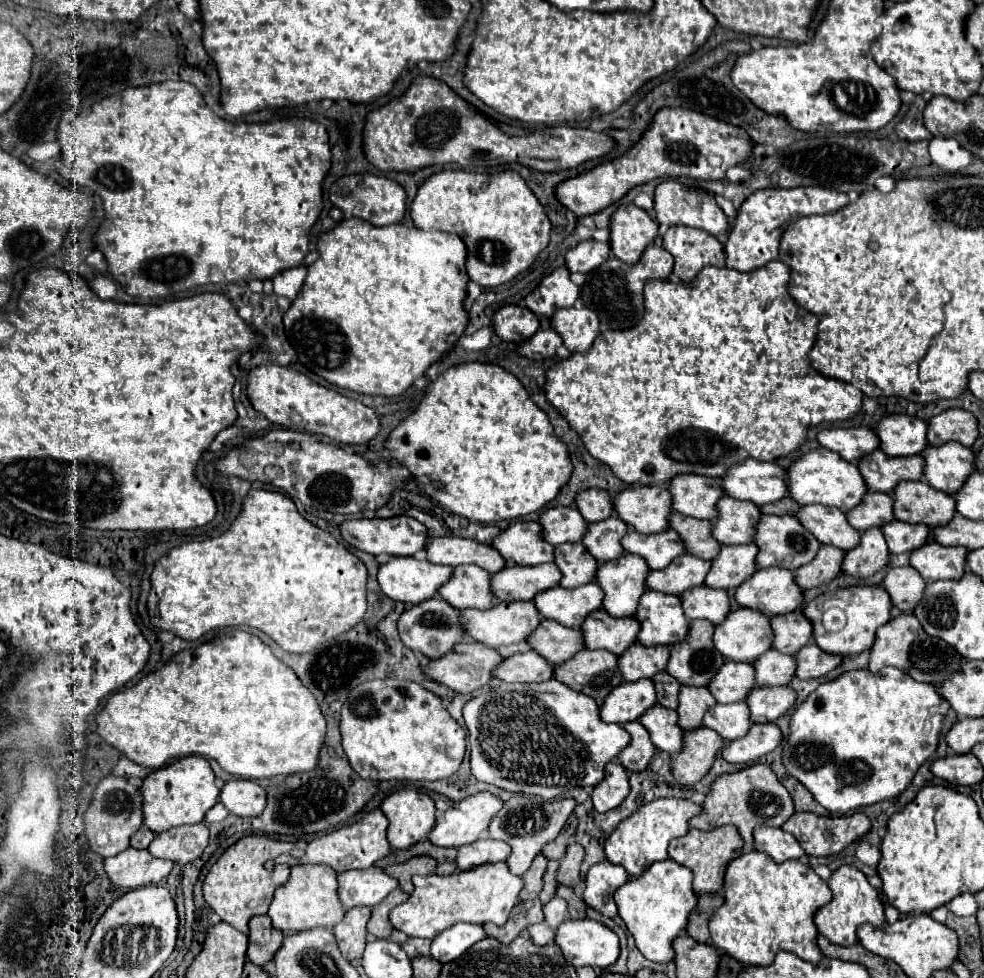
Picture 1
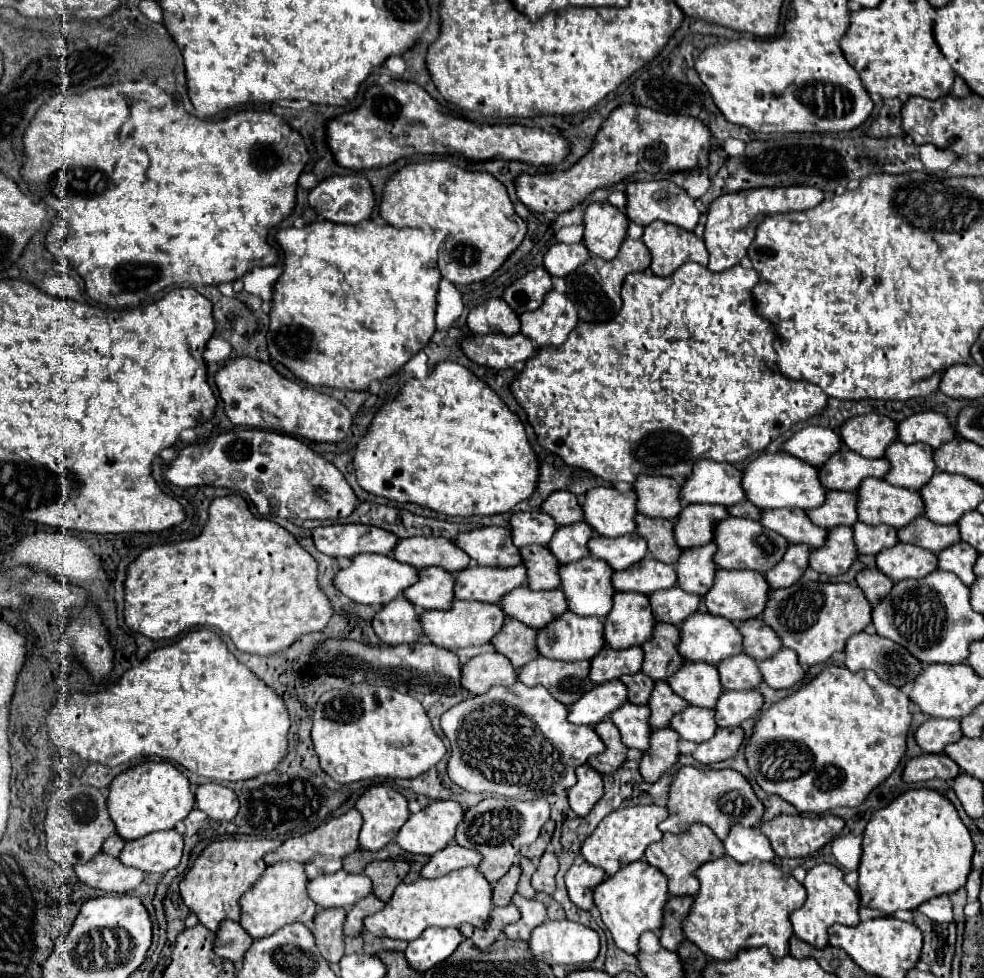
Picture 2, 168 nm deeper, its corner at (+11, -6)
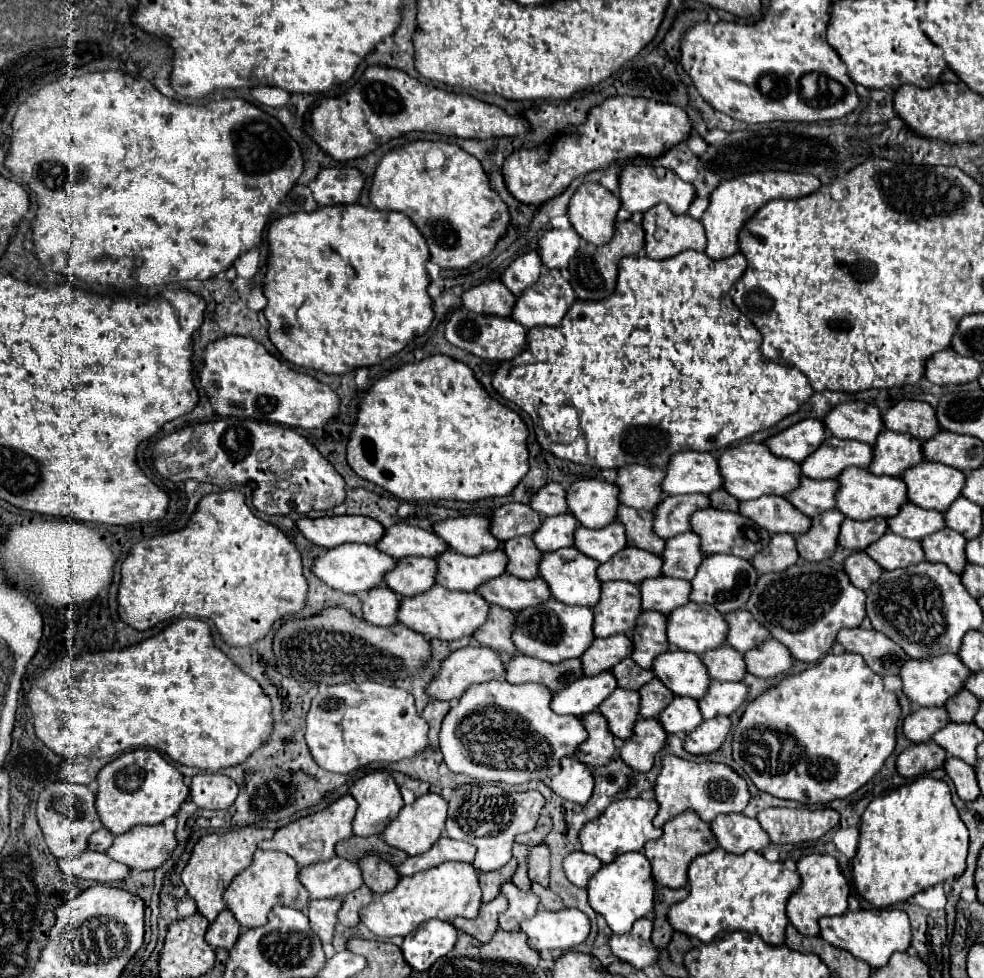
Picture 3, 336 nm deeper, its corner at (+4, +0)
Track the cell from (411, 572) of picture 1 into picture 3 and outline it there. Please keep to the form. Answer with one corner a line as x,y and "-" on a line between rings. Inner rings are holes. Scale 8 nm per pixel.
341,544
339,548
331,548
325,554
321,554
313,564
313,572
317,578
321,578
331,588
341,590
345,594
361,596
377,586
385,586
385,572
391,572
395,566
397,566
397,560
393,556
377,550
375,546

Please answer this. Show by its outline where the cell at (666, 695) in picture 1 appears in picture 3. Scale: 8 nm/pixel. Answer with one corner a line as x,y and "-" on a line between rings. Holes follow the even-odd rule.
633,658
621,660
617,666
613,666
611,672
615,674
617,684
625,690
641,690
647,682
651,682
655,678
655,674
651,670
645,670
639,664
633,664

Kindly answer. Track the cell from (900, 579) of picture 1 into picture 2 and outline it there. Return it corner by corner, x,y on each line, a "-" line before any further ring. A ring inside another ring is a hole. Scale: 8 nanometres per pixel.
864,568
856,574
856,584
864,592
868,602
874,604
874,602
878,602
878,598
882,598
882,594
890,592
890,586
894,582
890,578
886,578
882,572
878,572
876,568
874,570

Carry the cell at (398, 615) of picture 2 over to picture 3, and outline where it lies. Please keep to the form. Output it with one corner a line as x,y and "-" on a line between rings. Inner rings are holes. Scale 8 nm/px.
385,586
373,588
363,596
363,618
375,626
393,626
397,624
397,608
401,600
395,592

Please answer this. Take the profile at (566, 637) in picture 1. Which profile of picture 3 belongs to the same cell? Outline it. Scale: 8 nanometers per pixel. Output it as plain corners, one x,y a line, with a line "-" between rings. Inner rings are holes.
493,606
489,612
487,624
483,624
475,632
475,640
479,640
481,646
489,646
489,648
493,648
497,652
505,652
505,654
509,654
509,658
513,658
519,654
513,644
513,638
511,638
515,622
517,622
517,618
513,612

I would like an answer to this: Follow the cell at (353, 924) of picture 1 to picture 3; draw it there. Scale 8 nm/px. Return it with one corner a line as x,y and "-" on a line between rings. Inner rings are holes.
327,898
327,900
313,900
309,904
309,920
311,920
311,928
313,932
317,932
317,936
321,938
321,942
331,944
333,936
335,936
335,926
339,924
337,912
341,908
341,900
339,898

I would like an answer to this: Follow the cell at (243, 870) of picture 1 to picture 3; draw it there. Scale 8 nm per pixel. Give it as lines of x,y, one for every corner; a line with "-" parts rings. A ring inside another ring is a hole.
247,826
247,828
231,830
225,834
207,834
195,844
191,860
181,872
181,880
187,888
187,894
197,902
199,914
203,914
209,922
213,922
217,914
225,910
225,900
223,900
225,888
231,884
237,872
243,872
251,864
257,844
271,836
273,836
273,830
261,830
261,828

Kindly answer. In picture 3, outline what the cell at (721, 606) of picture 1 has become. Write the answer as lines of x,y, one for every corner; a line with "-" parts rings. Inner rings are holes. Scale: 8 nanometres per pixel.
649,578
641,582
641,602
645,610
655,610
661,614
673,612
673,608
679,608
681,604
689,602
691,582
679,580
679,578

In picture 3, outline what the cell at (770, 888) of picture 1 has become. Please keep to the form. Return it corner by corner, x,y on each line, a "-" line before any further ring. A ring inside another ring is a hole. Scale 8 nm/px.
723,848
697,856
689,866
691,892
683,902
669,908
669,922
675,930
689,934
701,942
713,942
721,934
743,930
757,934
767,942
781,946
785,942
787,898
801,886
801,876
783,866
783,862
767,862
763,854
745,852
733,856

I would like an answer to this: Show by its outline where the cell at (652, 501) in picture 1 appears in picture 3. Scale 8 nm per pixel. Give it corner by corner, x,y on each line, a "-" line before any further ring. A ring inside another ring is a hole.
597,478
573,482
567,490
567,504
587,528
605,528
605,524
617,522
617,508
621,506
617,486

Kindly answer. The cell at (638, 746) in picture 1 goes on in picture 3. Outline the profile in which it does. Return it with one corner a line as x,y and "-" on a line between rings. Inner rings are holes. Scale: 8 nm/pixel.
591,712
583,716
583,724
589,732
589,738
577,748
577,758
587,766
601,766
611,760
615,754
615,736
609,732
609,724
601,712

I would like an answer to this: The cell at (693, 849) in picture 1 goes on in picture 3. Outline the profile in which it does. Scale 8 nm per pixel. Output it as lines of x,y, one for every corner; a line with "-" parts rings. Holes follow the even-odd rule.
685,812
675,816
673,820
669,820
663,826
663,836
657,840
651,840
645,844
645,856
651,862
653,868
653,878
657,884
667,886
667,888
683,888
687,886
687,868
691,864
693,858
697,858
699,854
707,854
711,850
715,850
719,844
713,836
713,830
709,824
705,824
695,812

